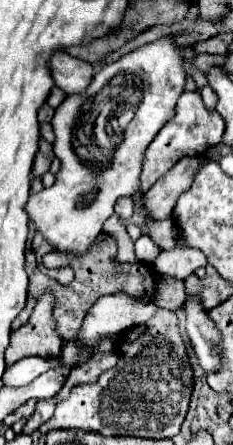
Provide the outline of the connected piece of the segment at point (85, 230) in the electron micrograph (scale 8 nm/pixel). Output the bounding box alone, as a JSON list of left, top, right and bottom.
[25,36,187,254]

